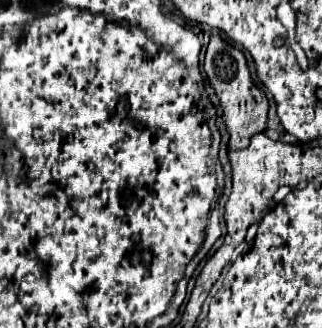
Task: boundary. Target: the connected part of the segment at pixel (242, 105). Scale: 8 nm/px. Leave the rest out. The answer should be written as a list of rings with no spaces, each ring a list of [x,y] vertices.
[[[212,35],[206,59],[204,59],[204,73],[210,81],[210,85],[216,89],[216,95],[220,97],[220,107],[224,111],[224,121],[230,131],[230,149],[244,149],[250,145],[250,139],[256,133],[266,131],[266,119],[268,119],[268,103],[258,103],[252,95],[254,79],[248,69],[248,61],[242,49],[234,47],[230,41],[226,43],[222,35]]]

